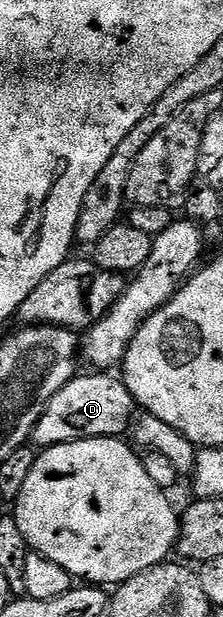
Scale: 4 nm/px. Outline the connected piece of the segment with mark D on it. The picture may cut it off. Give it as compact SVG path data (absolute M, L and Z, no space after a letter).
M107 371L87 372L91 373L84 377L83 374L76 375L72 381L65 383L65 387L61 387L61 391L57 391L57 395L53 395L53 399L49 399L49 407L45 407L41 419L37 419L37 427L31 432L31 441L40 450L70 441L98 437L122 438L132 428L137 406L126 383Z

